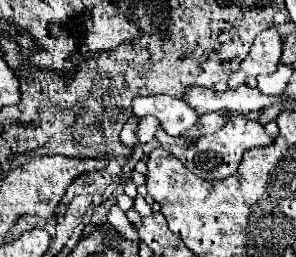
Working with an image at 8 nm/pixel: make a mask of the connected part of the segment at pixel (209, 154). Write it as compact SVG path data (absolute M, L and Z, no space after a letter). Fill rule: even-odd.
M244 115L230 117L226 121L226 125L218 131L218 135L200 137L196 141L186 141L182 137L170 137L164 129L156 131L156 139L168 153L172 153L176 159L180 159L190 171L194 171L194 175L198 175L202 179L226 179L226 177L234 175L246 149L254 149L254 147L272 143L272 137L266 135L264 127L258 121L246 119Z

